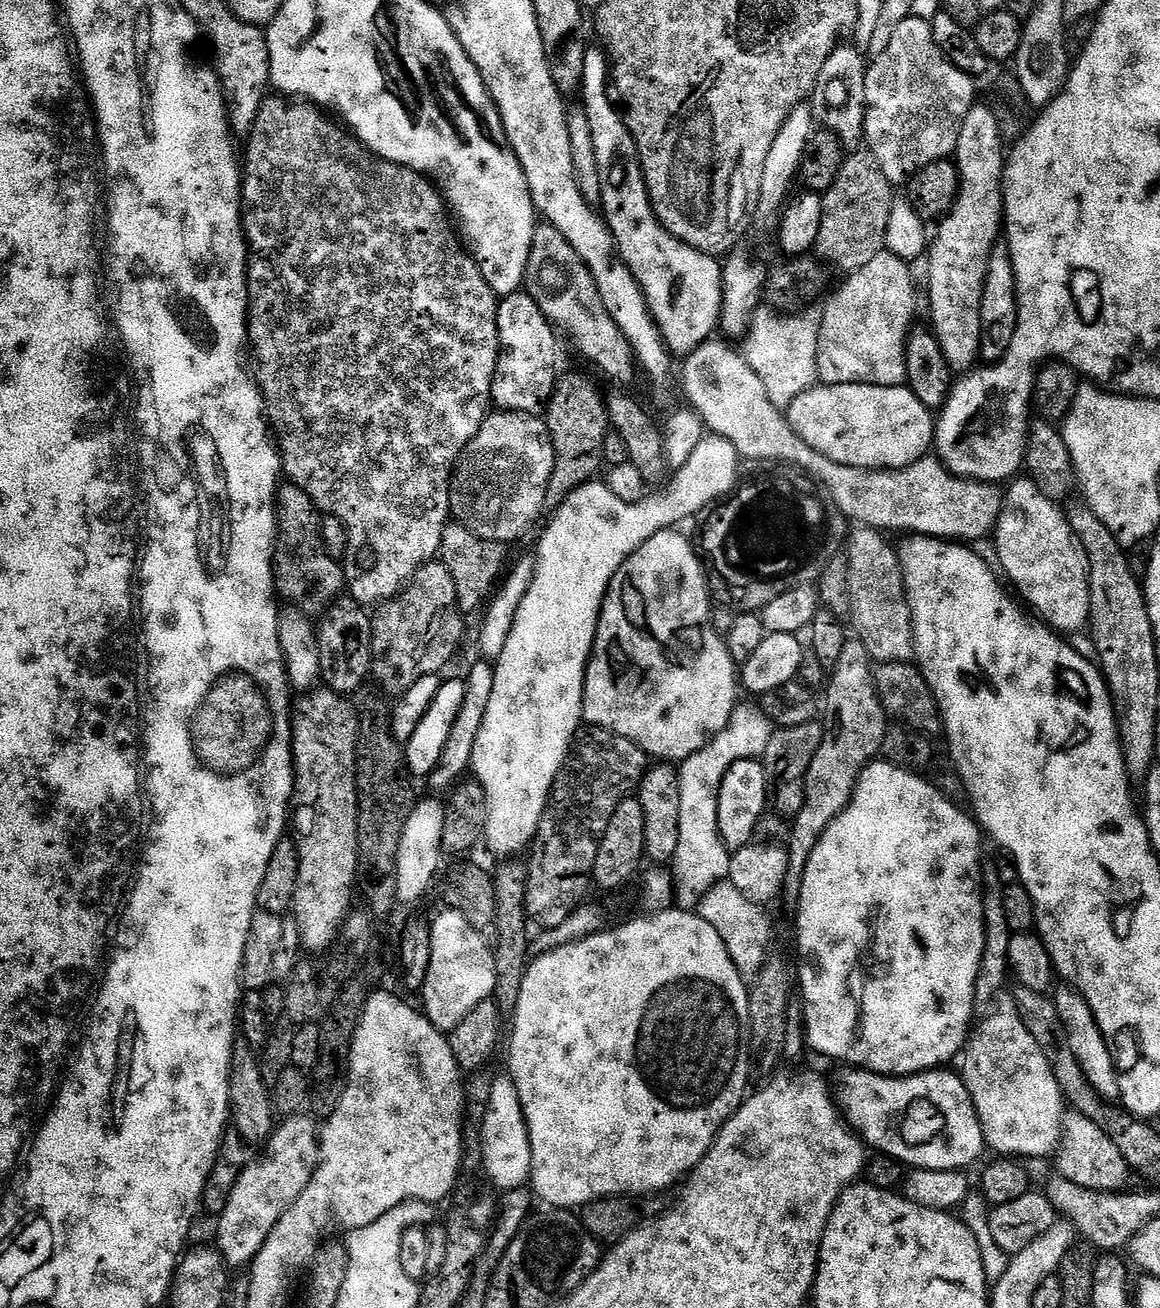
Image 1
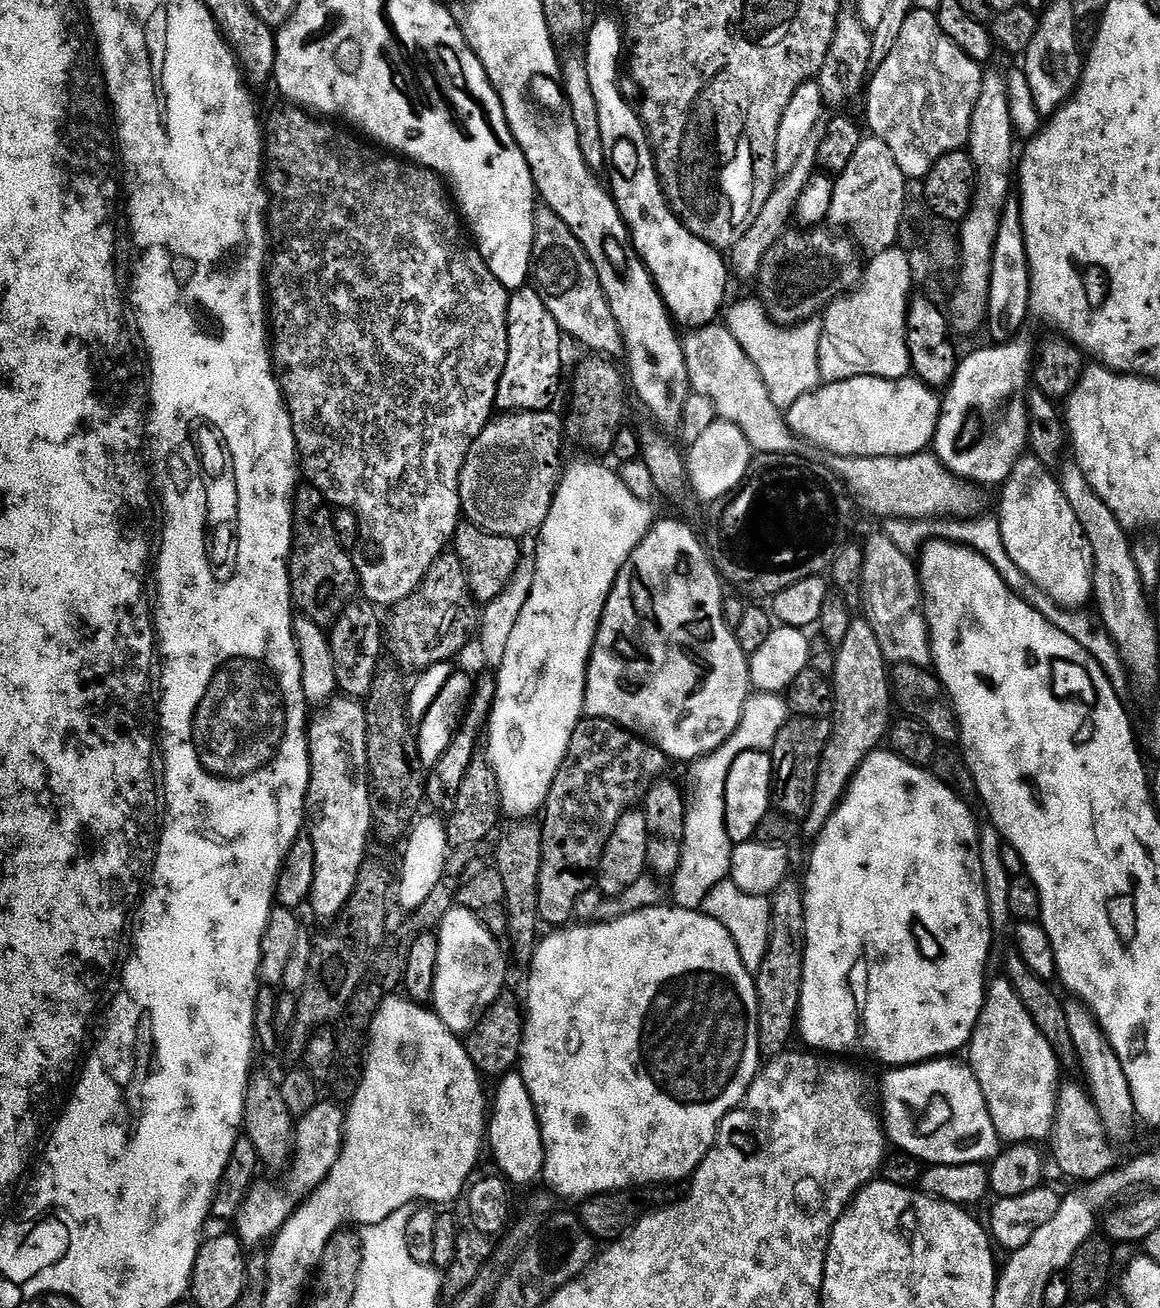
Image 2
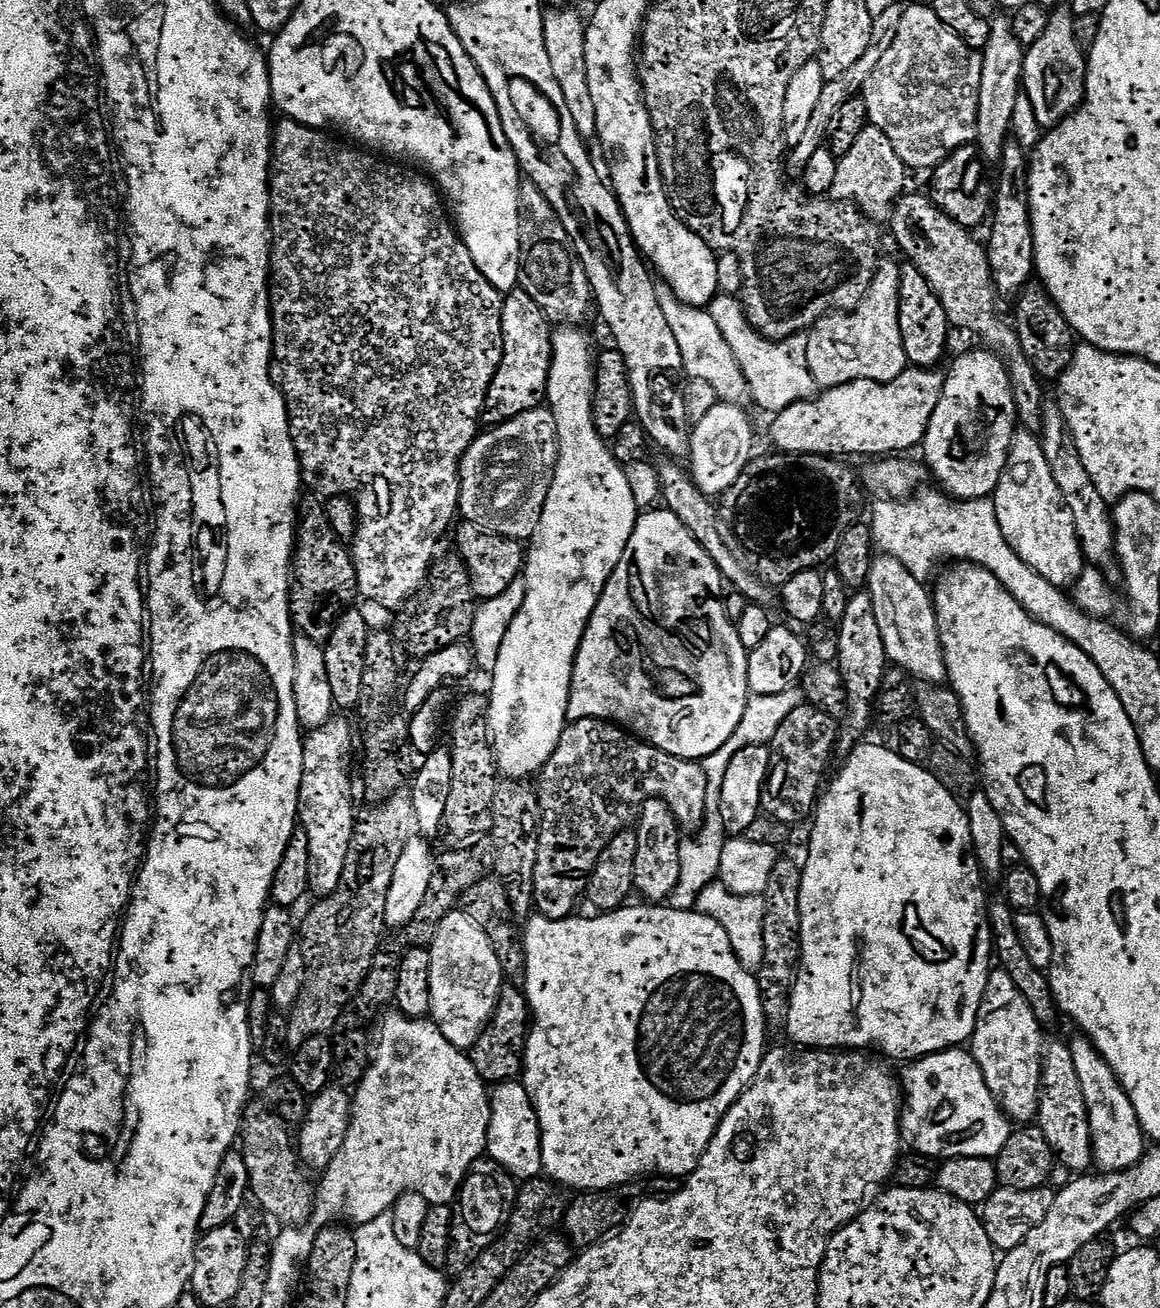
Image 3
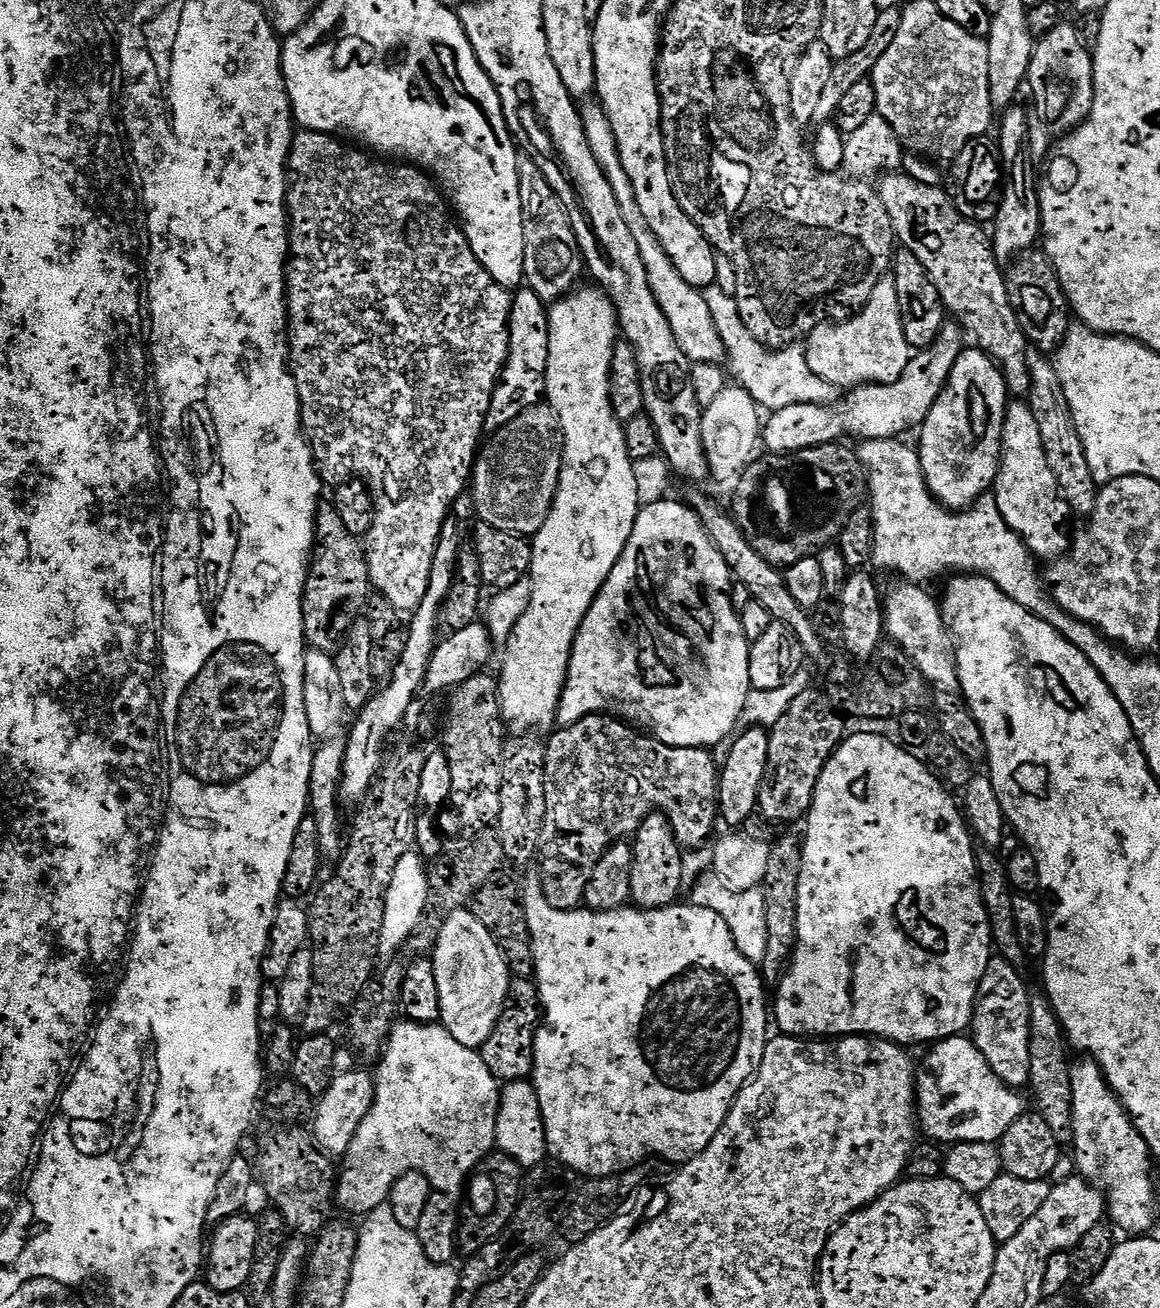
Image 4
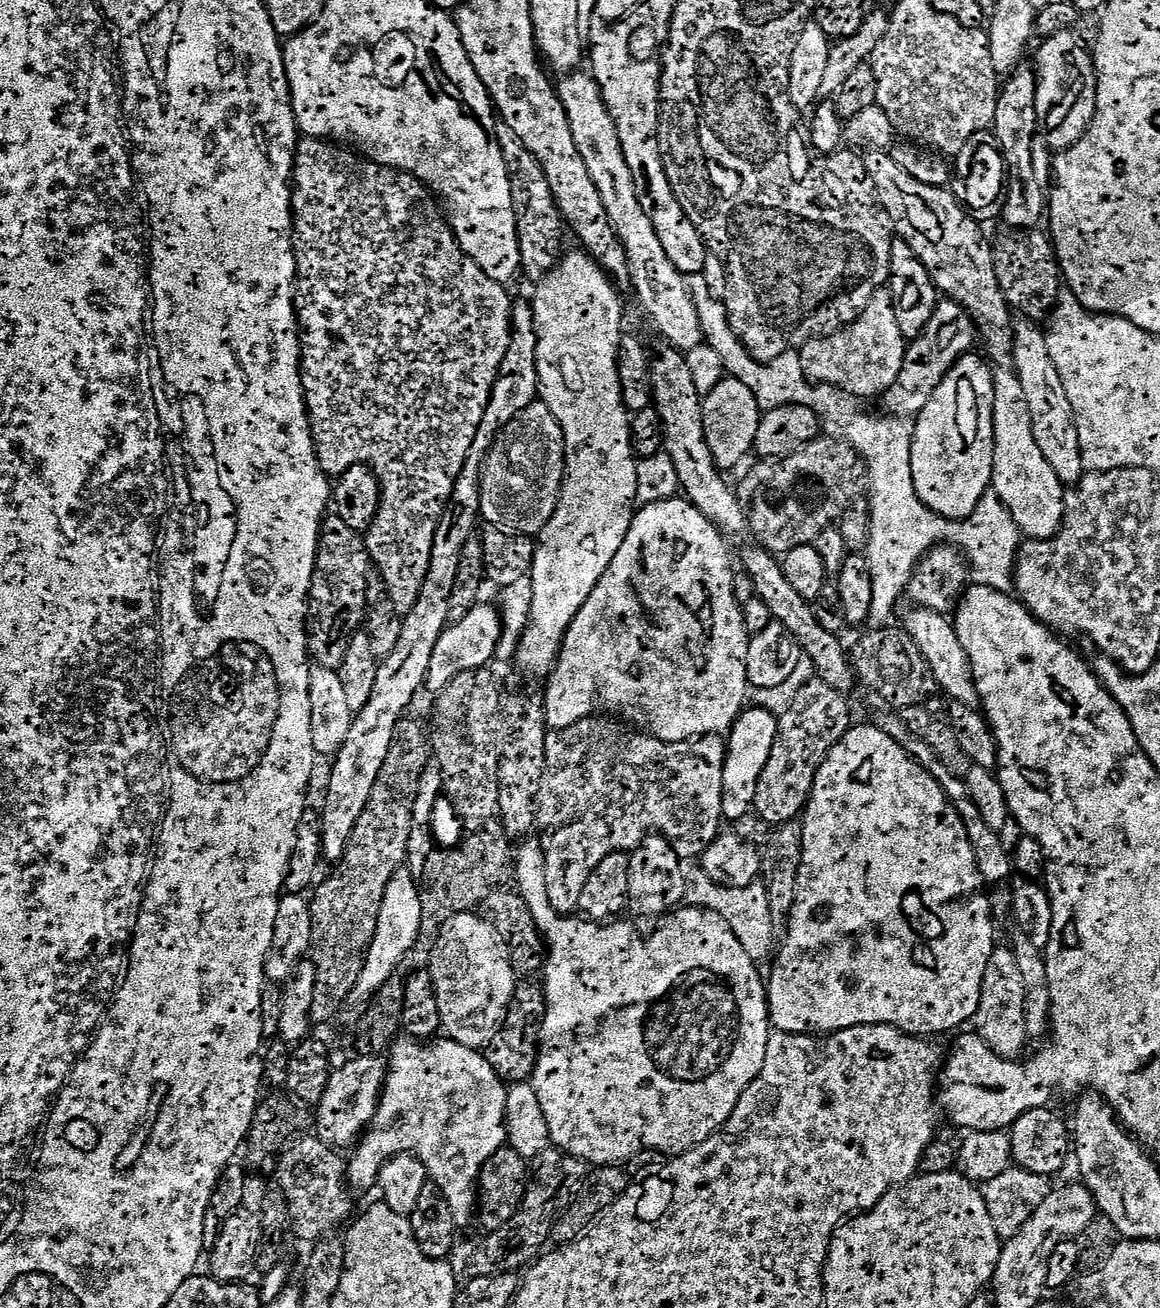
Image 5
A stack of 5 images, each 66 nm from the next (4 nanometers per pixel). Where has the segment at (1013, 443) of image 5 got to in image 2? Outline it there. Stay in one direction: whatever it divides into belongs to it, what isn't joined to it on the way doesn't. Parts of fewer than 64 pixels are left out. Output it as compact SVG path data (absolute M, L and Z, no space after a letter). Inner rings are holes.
M1025 454L1014 466L1014 470L1002 485L1004 493L1000 496L1000 512L998 519L1002 530L1002 542L1006 546L1006 554L1014 558L1014 566L1026 574L1026 578L1037 584L1050 599L1063 605L1064 608L1080 610L1084 604L1093 599L1092 590L1092 551L1088 545L1086 534L1078 522L1078 514L1074 514L1074 506L1066 502L1066 494L1060 489L1060 481L1053 469L1044 465L1036 455Z

